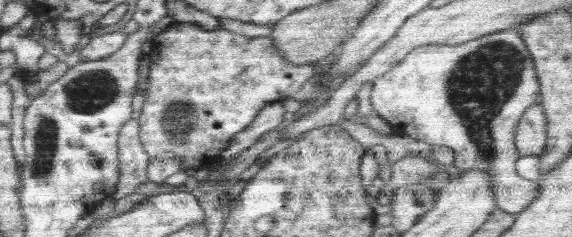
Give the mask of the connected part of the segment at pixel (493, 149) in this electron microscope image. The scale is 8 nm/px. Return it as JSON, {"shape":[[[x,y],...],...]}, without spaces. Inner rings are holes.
{"shape":[[[508,28],[472,41],[456,44],[432,44],[413,49],[404,61],[393,65],[390,71],[375,79],[369,95],[370,105],[392,129],[430,145],[444,145],[455,153],[452,165],[456,170],[481,169],[489,175],[495,193],[496,207],[509,214],[524,211],[539,194],[537,180],[523,178],[515,168],[519,153],[514,136],[522,114],[536,103],[539,81],[535,65],[517,29]]]}

